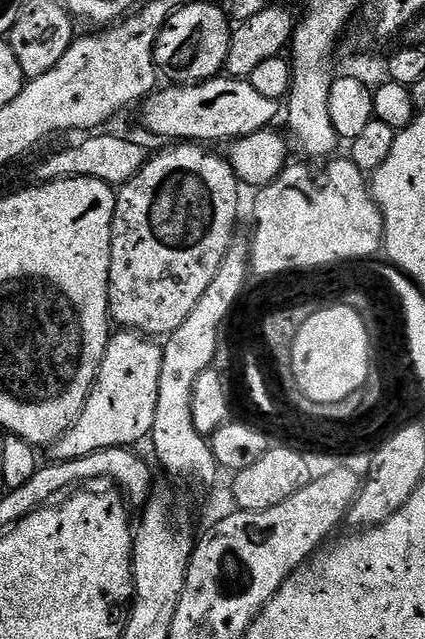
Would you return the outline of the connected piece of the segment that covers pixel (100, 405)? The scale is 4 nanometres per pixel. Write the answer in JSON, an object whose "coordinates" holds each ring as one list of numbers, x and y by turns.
{"coordinates":[[120,329,112,333,109,344,105,348,105,356,101,360,101,368,97,372,97,380,87,398,81,416,56,442,49,447,50,457,56,462,81,460,81,456,89,456,93,452,101,452,105,448,118,446,134,447,150,435,153,428,153,415,157,412,157,384,161,384,161,364,163,363,163,348,158,341,148,335]]}

